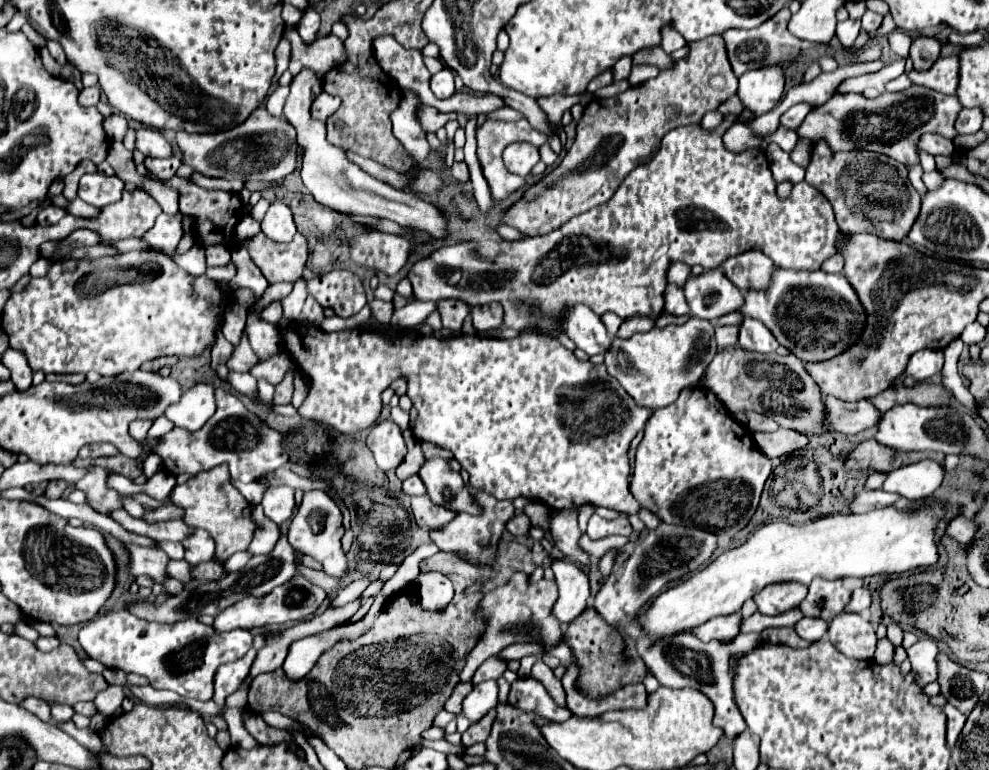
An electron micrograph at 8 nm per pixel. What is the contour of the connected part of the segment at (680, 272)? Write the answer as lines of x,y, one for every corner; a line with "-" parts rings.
683,262
671,264
671,268
669,268
669,272
667,272
669,282
675,282
675,284
679,284
679,286
683,286
689,276
691,276
691,268
689,268
687,264
683,264

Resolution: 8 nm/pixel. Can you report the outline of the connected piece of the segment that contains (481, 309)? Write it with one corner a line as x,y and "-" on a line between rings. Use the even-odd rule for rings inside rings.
483,304
477,308
471,308
471,320
473,320
473,328
477,332
499,328
503,324
501,316
503,316
501,304

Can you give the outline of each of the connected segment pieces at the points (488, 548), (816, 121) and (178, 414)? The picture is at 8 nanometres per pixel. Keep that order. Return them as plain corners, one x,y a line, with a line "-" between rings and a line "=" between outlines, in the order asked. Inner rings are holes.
481,490
475,494
475,498
483,506
481,516
461,512
441,530
433,530
431,540
439,546
439,550
457,552
457,556
465,556
465,560
473,560
473,564
493,564
493,548
497,548
497,540
501,540
509,518
515,516
515,506
511,500
497,500
495,496
489,496
489,492
=
911,86
905,92
881,94
875,100
867,100
863,94
835,94
823,106
813,108
803,124
795,130
799,138
809,142
825,140
835,152
843,150
873,150
887,154
901,164
919,164
917,162
917,140
925,132
943,134
949,140
957,138
955,120
961,112
957,96
945,96
933,92
925,86
=
197,382
191,388
183,390
183,396
177,404
171,404
165,410
165,416
179,428
199,430
215,412
215,388
205,382

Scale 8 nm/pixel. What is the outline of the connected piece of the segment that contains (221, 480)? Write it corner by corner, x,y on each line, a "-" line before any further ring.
225,464
199,472
197,476
189,478
185,484
177,484
173,488
171,500
185,508
185,516
183,516
185,524
205,528
213,536
217,544
215,556
219,562
221,560
225,562
235,552
247,550
247,546
251,544
253,530
255,530
255,524
251,520
251,504
231,484
229,468
225,468

